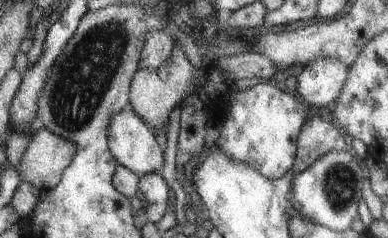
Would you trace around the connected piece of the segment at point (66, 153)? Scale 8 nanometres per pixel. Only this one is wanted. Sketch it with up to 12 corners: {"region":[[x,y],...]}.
{"region":[[36,129],[17,168],[40,192],[56,186],[77,146]]}

